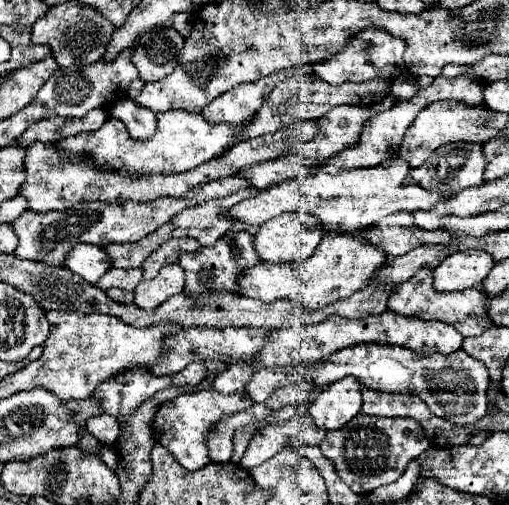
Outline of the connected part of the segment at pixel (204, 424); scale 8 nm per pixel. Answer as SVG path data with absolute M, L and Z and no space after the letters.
M209 388L209 390L191 392L191 394L181 394L175 400L165 402L157 410L155 422L153 422L155 440L161 446L165 446L185 470L199 470L211 462L209 454L207 454L207 446L205 446L205 436L211 430L211 426L215 422L219 422L223 416L245 410L249 406L253 406L253 402L251 402L251 396L247 392L219 394L217 390Z

